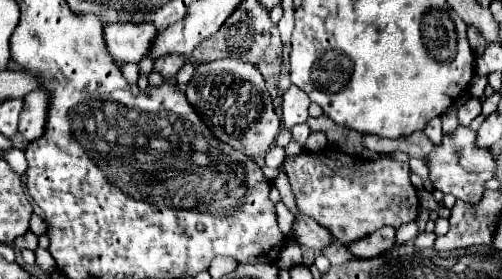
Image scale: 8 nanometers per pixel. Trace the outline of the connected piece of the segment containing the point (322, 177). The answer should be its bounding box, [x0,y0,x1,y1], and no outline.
[284,151,418,245]

